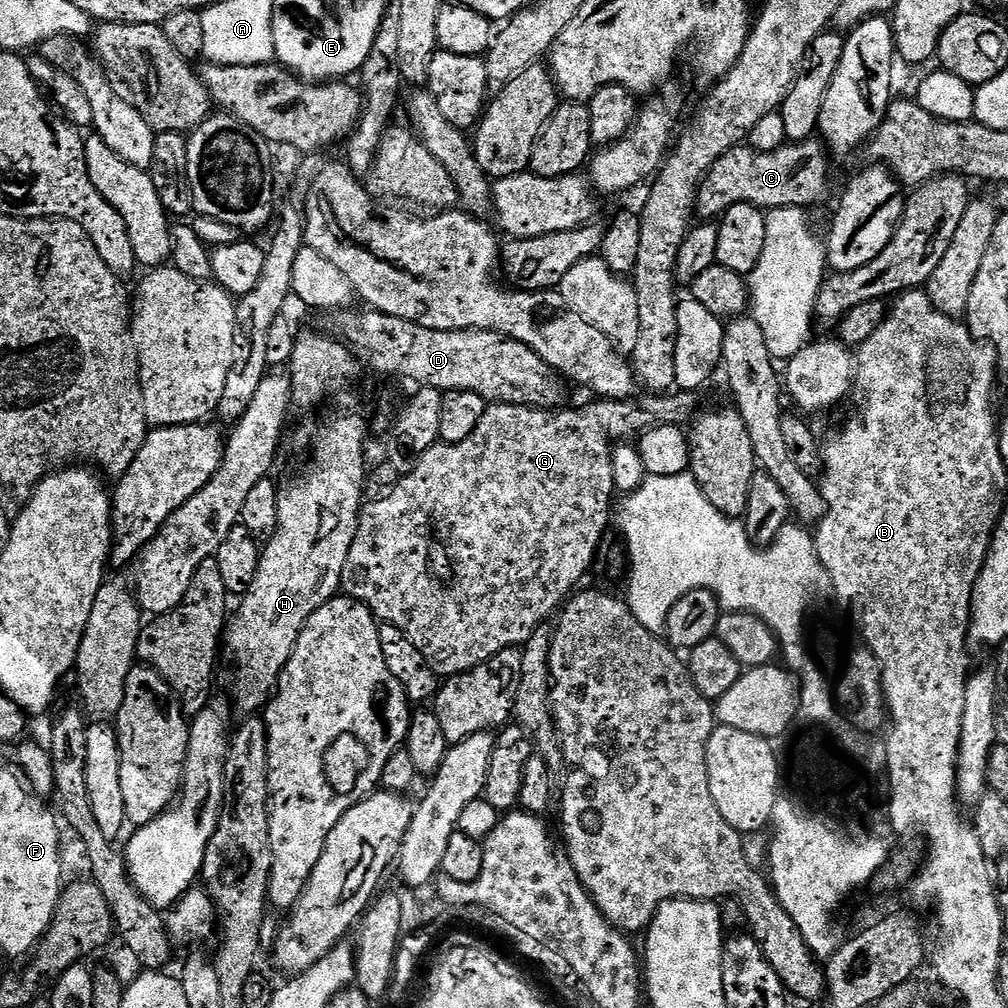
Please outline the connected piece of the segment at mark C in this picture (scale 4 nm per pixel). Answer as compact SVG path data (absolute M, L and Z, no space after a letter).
M809 138L799 142L788 142L785 148L776 148L773 152L759 152L756 148L741 146L731 148L714 166L706 173L700 183L700 192L696 195L695 215L701 221L712 222L724 215L730 206L739 204L752 204L761 210L773 208L803 208L811 209L811 204L816 204L828 192L828 160L830 153L819 139Z

